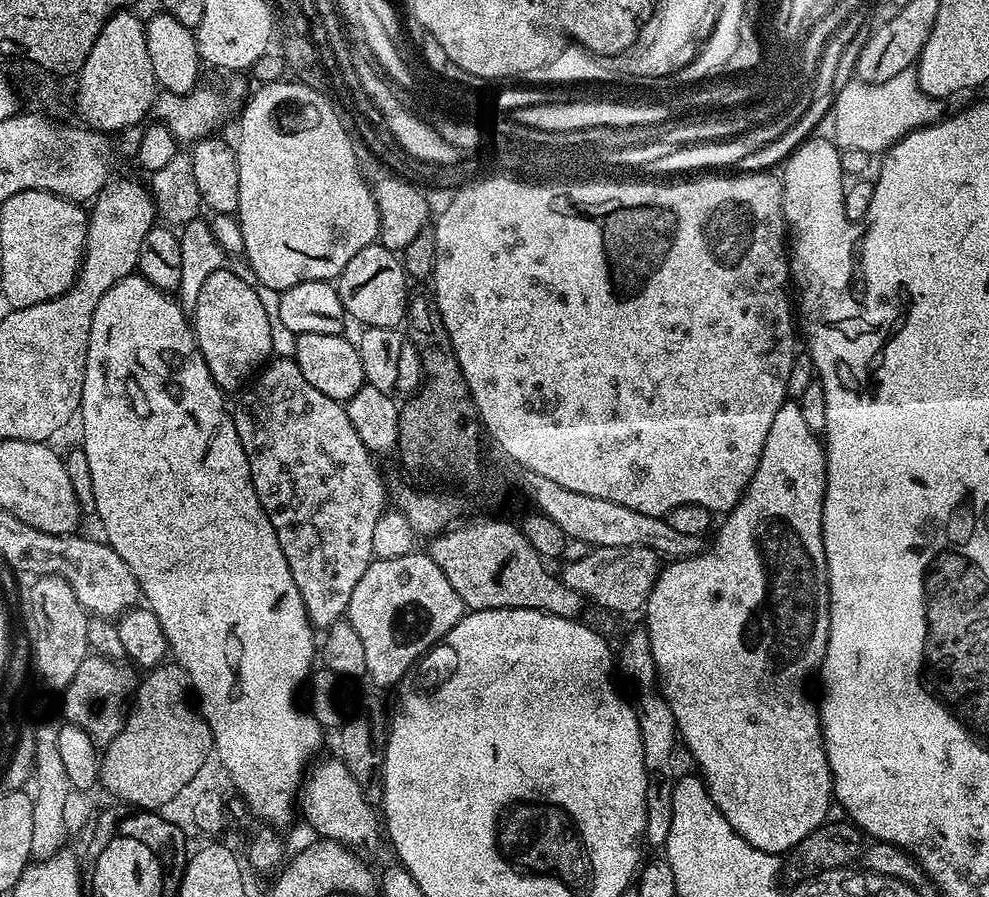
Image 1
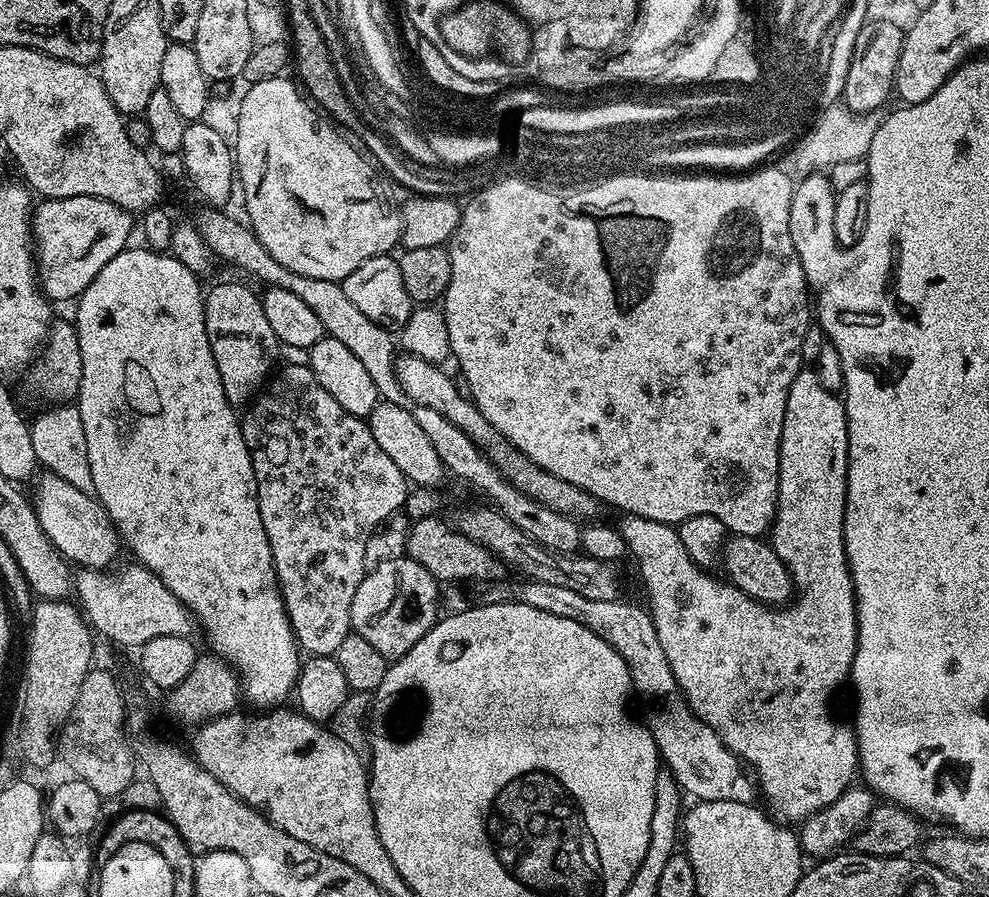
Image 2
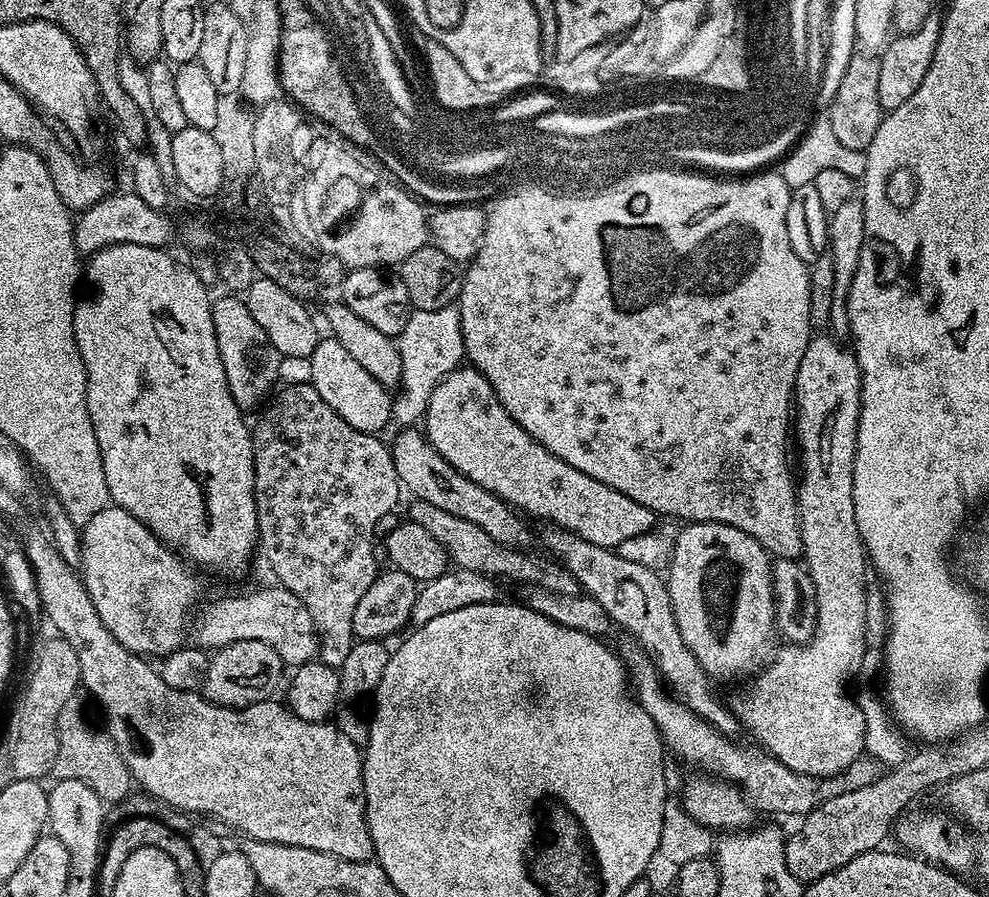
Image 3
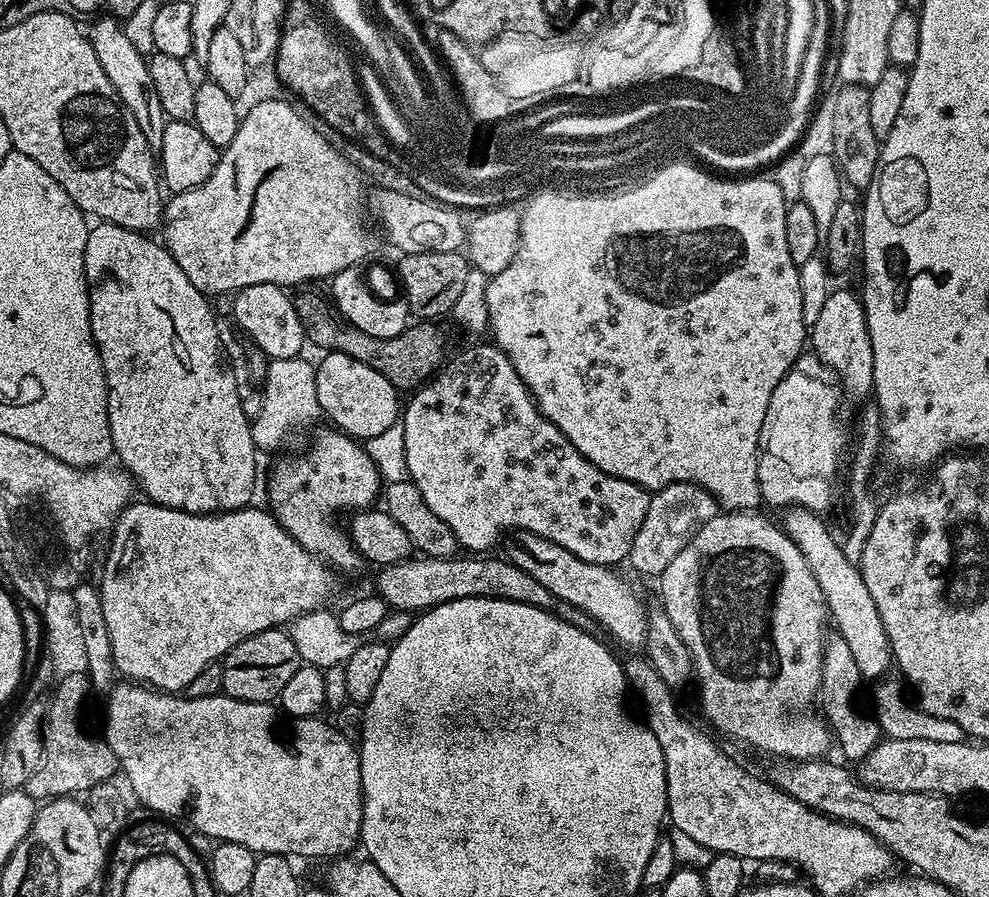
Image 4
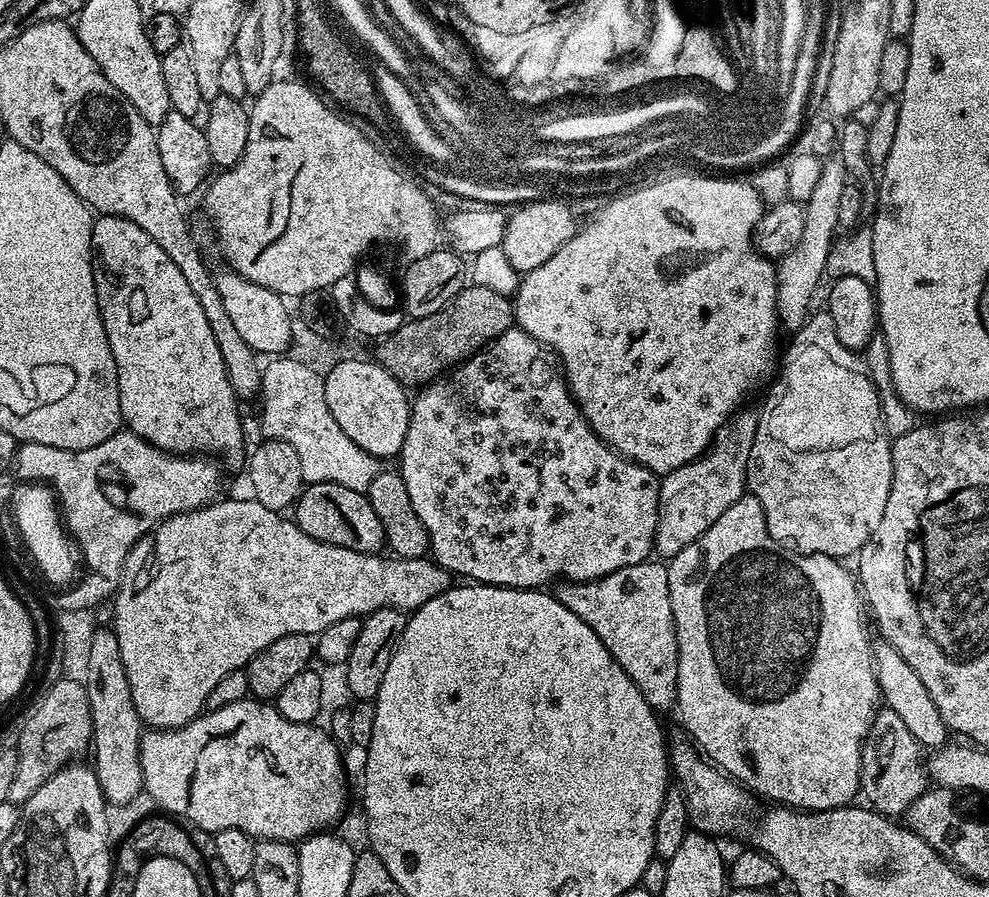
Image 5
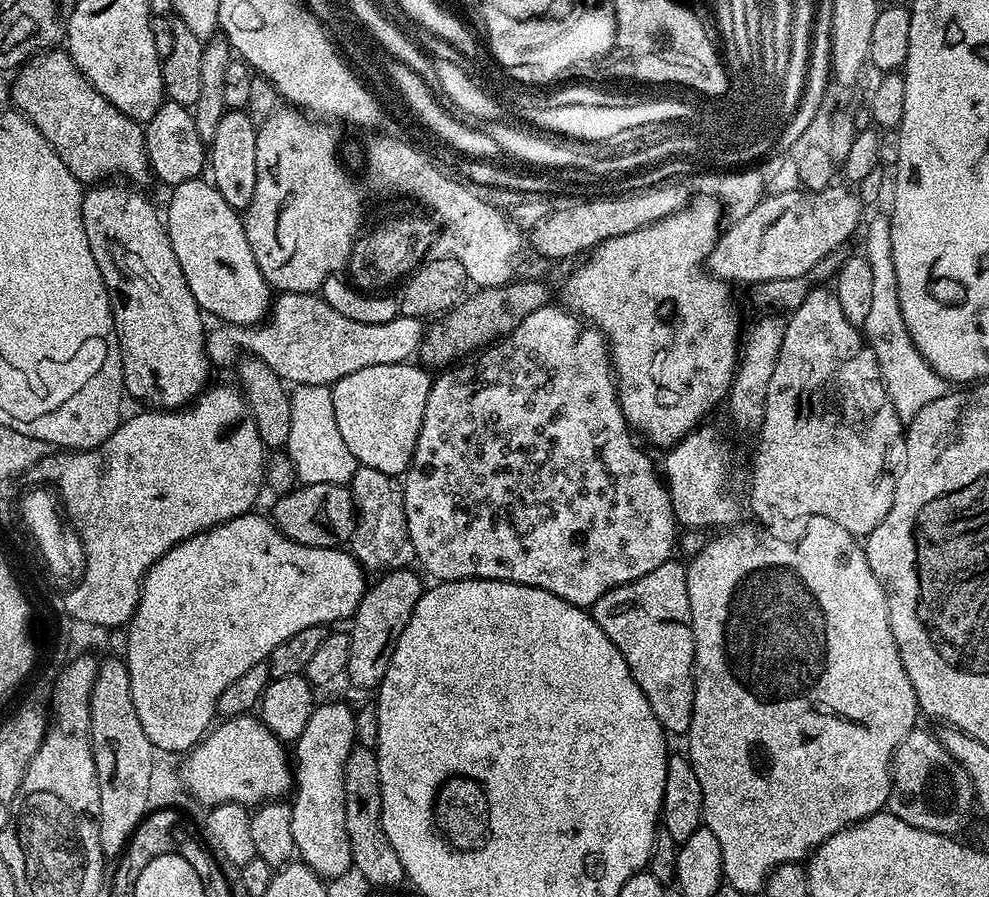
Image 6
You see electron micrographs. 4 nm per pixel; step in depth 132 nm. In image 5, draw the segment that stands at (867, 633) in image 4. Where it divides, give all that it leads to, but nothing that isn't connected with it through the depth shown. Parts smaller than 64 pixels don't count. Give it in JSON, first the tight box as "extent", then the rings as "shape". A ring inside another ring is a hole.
{"extent":[874,642,950,750],"shape":[[[880,642],[875,645],[874,659],[880,694],[887,708],[894,710],[894,714],[902,718],[906,730],[910,730],[910,734],[914,734],[916,741],[925,749],[935,750],[945,747],[949,743],[950,729],[946,726],[942,714],[938,714],[938,706],[934,706],[934,698],[930,698],[926,686],[922,686],[922,678],[918,678],[918,674],[910,670],[906,658],[902,658],[898,650],[894,650],[894,646]]]}

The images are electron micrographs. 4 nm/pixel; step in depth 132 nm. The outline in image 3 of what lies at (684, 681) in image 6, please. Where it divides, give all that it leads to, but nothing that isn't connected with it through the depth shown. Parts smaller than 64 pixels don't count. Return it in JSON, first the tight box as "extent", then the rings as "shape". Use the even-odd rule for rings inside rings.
{"extent":[390,427,534,550],"shape":[[[419,427],[399,429],[395,433],[396,441],[391,441],[390,451],[394,458],[394,470],[398,474],[401,485],[408,488],[417,500],[430,502],[430,506],[439,506],[458,518],[466,518],[466,522],[474,522],[474,526],[482,526],[494,542],[502,542],[502,546],[510,546],[520,550],[528,550],[534,540],[534,532],[531,532],[523,524],[521,513],[504,500],[500,500],[492,492],[487,492],[482,486],[478,486],[471,478],[454,470],[438,450],[424,435]]]}

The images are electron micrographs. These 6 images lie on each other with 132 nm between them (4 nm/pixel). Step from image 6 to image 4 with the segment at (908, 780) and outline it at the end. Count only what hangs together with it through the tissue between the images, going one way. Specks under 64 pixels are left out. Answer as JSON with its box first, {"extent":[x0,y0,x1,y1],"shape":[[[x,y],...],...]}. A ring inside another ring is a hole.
{"extent":[822,634,882,762],"shape":[[[838,634],[827,637],[824,645],[824,673],[822,674],[822,712],[834,733],[835,743],[840,744],[840,752],[845,761],[859,762],[866,759],[882,739],[880,724],[875,715],[867,716],[856,705],[856,691],[862,685],[862,677],[858,670],[858,662],[854,662],[854,654],[850,654],[850,646],[846,646],[846,638]]]}

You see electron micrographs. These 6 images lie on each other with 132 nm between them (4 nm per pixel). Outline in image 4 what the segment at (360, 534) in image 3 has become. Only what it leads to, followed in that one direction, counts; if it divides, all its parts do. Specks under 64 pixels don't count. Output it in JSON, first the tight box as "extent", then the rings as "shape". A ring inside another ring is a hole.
{"extent":[268,427,382,572],"shape":[[[335,427],[328,429],[309,446],[308,452],[301,456],[284,456],[272,468],[268,476],[268,504],[272,516],[304,547],[311,556],[323,560],[329,569],[340,572],[356,572],[362,565],[360,551],[352,546],[351,535],[336,521],[336,512],[355,513],[357,510],[368,510],[377,503],[382,492],[380,472],[374,466],[367,447],[361,441],[348,436]]]}

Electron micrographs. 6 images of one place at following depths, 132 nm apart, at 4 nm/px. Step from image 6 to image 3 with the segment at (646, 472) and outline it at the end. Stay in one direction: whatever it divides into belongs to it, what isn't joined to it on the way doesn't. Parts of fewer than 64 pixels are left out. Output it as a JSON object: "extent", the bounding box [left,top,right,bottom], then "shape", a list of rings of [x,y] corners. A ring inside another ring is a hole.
{"extent":[422,366,658,549],"shape":[[[461,366],[454,369],[438,386],[434,386],[434,394],[430,394],[428,408],[424,411],[422,421],[422,431],[428,440],[462,474],[472,479],[478,486],[482,486],[487,492],[492,492],[500,500],[511,504],[513,508],[521,513],[529,512],[538,519],[547,521],[549,525],[557,528],[565,528],[571,532],[576,532],[586,542],[594,542],[594,546],[615,549],[626,538],[640,536],[648,532],[651,528],[657,527],[658,517],[655,512],[651,512],[646,506],[638,506],[634,498],[626,498],[626,494],[618,494],[610,486],[598,482],[598,478],[590,478],[590,474],[582,474],[582,470],[574,470],[562,458],[550,454],[546,446],[538,443],[533,436],[526,434],[514,418],[498,402],[498,394],[494,394],[494,386],[480,371],[471,366]]]}

